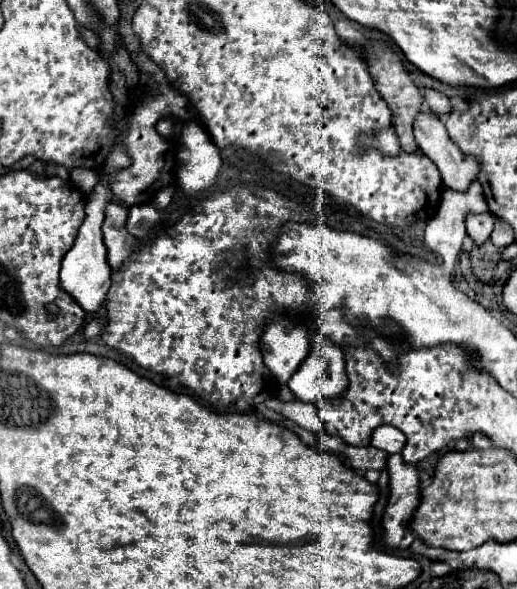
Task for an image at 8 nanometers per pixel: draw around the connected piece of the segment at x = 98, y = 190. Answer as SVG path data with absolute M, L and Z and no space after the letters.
M100 181L94 187L94 191L90 193L88 205L86 205L86 219L80 227L74 247L66 253L66 257L62 261L62 269L60 269L60 281L62 281L64 291L68 291L78 301L78 305L82 305L82 309L90 315L100 309L104 295L110 287L110 275L112 275L112 269L106 259L108 253L106 253L106 245L104 245L104 235L102 235L106 201L108 201L108 185L104 181Z

